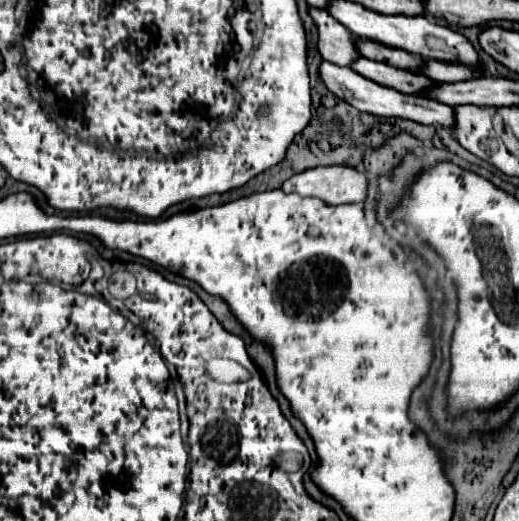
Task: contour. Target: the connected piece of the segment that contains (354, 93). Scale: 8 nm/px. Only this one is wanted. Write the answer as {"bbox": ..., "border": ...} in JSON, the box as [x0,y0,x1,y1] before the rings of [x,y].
{"bbox":[320,61,456,129],"border":[[[324,61],[320,65],[320,77],[336,97],[348,101],[358,111],[378,115],[378,117],[410,119],[410,121],[416,121],[422,125],[440,125],[444,129],[452,129],[456,123],[456,115],[454,115],[454,109],[450,105],[436,103],[432,99],[424,99],[424,97],[416,97],[416,95],[396,95],[396,91],[392,91],[390,87],[372,83],[370,79],[364,79],[360,73],[352,71],[350,67],[336,67],[336,65]]]}

